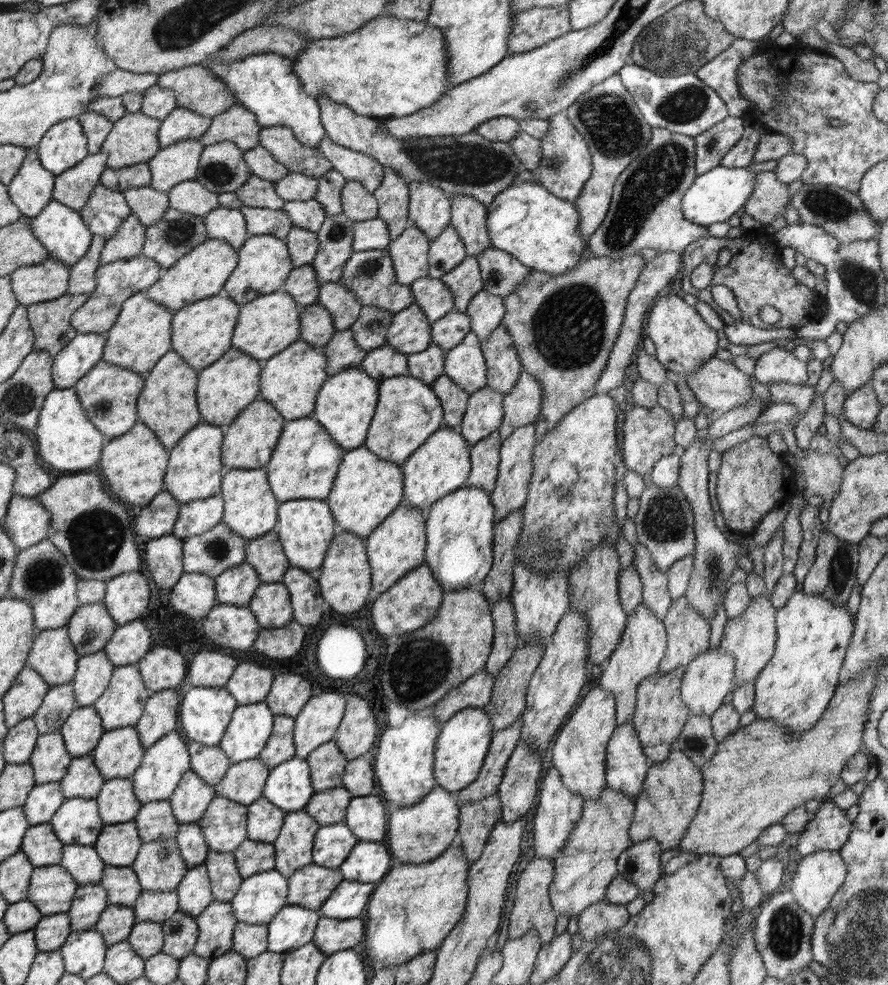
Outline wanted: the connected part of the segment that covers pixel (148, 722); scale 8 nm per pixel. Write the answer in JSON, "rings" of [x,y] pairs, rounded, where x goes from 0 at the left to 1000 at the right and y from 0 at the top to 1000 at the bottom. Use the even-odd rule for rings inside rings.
{"rings":[[[185,699],[169,707],[162,724],[152,735],[162,759],[169,759],[179,749],[197,741],[204,711],[197,699]]]}

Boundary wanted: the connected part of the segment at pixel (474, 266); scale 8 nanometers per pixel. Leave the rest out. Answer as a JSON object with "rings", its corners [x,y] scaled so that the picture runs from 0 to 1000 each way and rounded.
{"rings":[[[534,260],[523,261],[516,270],[499,278],[495,283],[509,297],[512,314],[519,318],[525,317],[532,302],[544,294],[538,263]]]}

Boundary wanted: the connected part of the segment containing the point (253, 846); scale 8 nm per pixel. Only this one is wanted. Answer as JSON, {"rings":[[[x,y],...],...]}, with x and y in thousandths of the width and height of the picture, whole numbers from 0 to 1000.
{"rings":[[[278,852],[260,866],[264,868],[268,885],[274,892],[310,880],[310,861],[306,856]]]}

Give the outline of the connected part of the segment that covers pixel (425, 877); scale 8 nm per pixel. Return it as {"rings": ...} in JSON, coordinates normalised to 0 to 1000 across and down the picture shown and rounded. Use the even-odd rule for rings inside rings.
{"rings":[[[516,848],[509,857],[488,874],[470,877],[444,877],[422,899],[410,924],[412,948],[410,962],[412,962],[412,971],[417,973],[419,981],[423,984],[435,981],[446,983],[472,969],[493,962],[523,928],[526,917],[527,898],[525,894],[528,879]]]}

